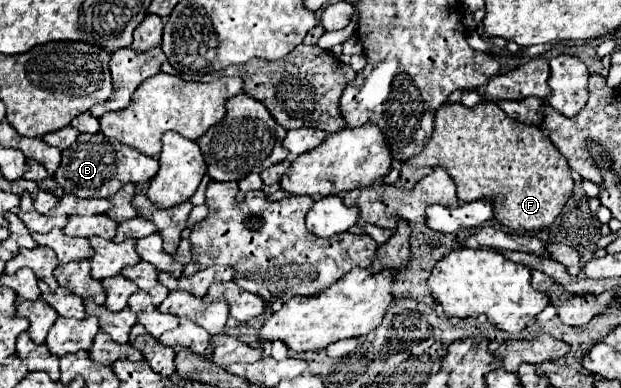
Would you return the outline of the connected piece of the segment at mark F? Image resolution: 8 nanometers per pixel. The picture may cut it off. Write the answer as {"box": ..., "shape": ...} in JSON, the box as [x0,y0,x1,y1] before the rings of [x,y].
{"box":[399,102,573,232],"shape":[[[487,102],[487,104],[479,104],[475,108],[465,108],[463,104],[445,104],[437,110],[437,116],[435,116],[435,130],[433,130],[433,136],[429,138],[429,142],[425,144],[425,148],[421,150],[421,154],[413,156],[413,160],[407,160],[403,166],[401,166],[401,178],[399,178],[399,184],[403,188],[413,188],[423,176],[427,176],[429,172],[433,172],[435,168],[445,168],[449,172],[449,176],[453,178],[455,186],[457,186],[457,198],[463,200],[463,202],[473,202],[473,200],[481,200],[481,198],[491,198],[493,200],[493,216],[495,220],[513,230],[513,232],[519,232],[519,230],[549,230],[555,222],[555,218],[559,216],[559,212],[563,210],[567,198],[571,196],[573,192],[573,178],[569,174],[569,164],[565,164],[565,158],[561,156],[561,152],[557,152],[557,148],[553,148],[553,142],[545,136],[545,132],[541,128],[533,128],[533,126],[527,126],[527,124],[517,124],[517,120],[509,118],[497,104],[493,102]]]}

